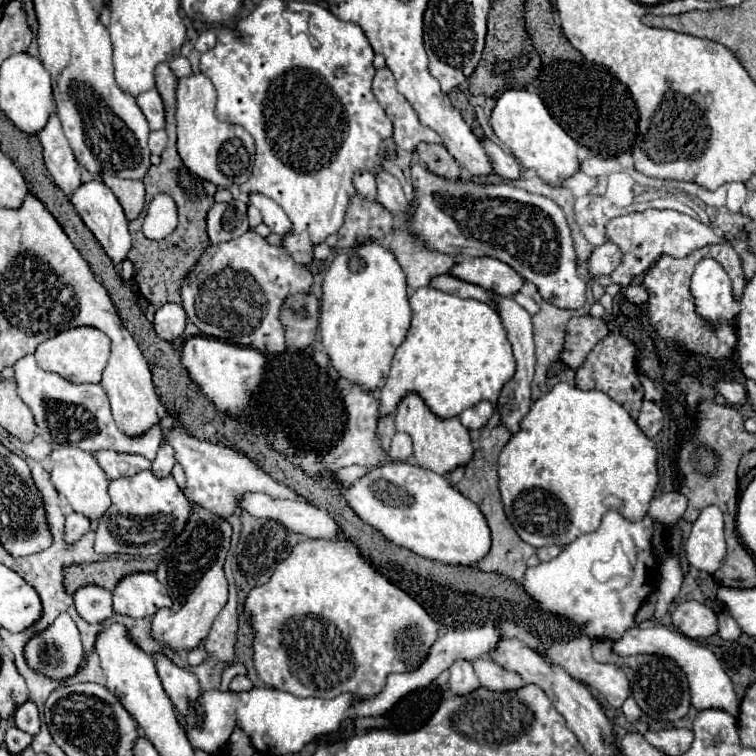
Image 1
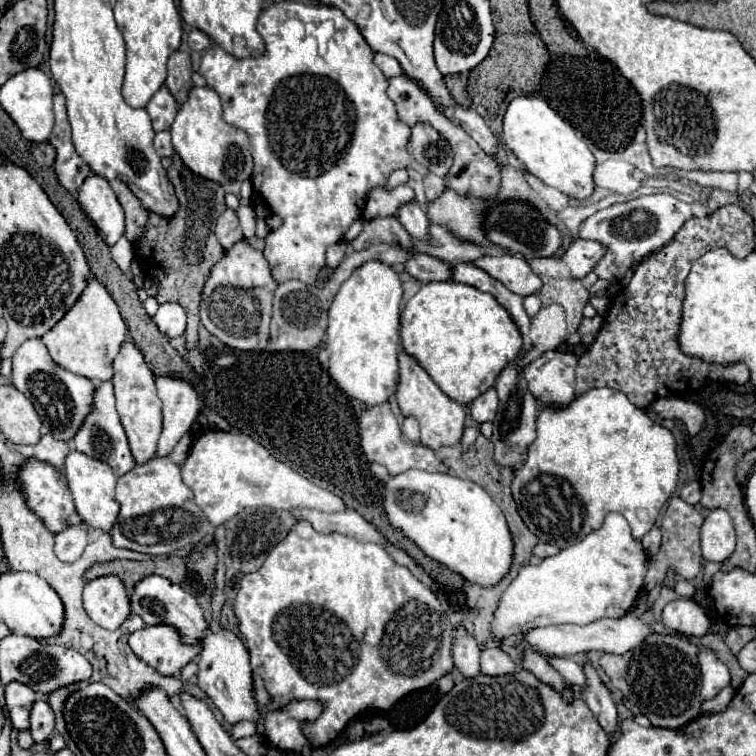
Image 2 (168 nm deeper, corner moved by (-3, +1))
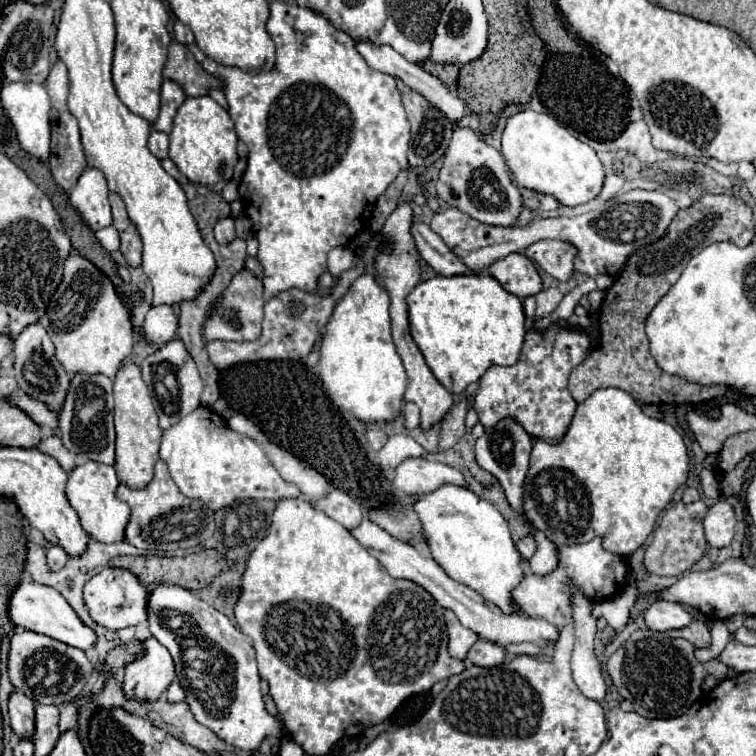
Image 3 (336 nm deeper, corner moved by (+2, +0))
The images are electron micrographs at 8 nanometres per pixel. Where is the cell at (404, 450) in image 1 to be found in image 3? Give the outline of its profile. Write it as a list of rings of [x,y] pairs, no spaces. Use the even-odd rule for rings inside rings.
[[[408,402],[402,410],[402,416],[404,416],[404,428],[406,430],[414,430],[414,428],[420,426],[420,410],[418,410],[416,404]]]

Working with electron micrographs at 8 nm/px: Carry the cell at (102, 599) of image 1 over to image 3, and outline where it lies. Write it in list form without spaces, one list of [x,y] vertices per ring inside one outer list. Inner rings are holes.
[[[102,568],[96,572],[84,586],[84,604],[88,608],[90,618],[110,630],[120,630],[128,626],[136,626],[140,622],[146,622],[144,614],[144,598],[148,588],[138,582],[134,574],[120,568]]]

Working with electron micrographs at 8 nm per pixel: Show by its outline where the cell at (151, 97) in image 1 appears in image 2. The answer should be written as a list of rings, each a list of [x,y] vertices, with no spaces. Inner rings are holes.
[[[161,87],[153,95],[153,99],[149,101],[149,105],[145,109],[151,115],[151,121],[153,121],[153,129],[155,131],[171,129],[173,119],[175,119],[175,113],[177,113],[177,103],[175,103],[175,97],[169,93],[167,87]]]

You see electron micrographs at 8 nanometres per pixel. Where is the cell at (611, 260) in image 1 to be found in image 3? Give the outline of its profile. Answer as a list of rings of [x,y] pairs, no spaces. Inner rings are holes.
[[[540,240],[532,246],[528,246],[526,256],[540,264],[552,278],[566,282],[570,280],[572,272],[574,272],[574,260],[576,260],[576,246],[572,246],[570,242],[562,242],[562,240]]]

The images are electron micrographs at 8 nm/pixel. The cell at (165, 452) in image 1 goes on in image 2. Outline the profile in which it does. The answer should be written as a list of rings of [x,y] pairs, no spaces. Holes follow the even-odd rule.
[[[171,375],[155,377],[159,399],[163,401],[163,433],[159,439],[157,455],[169,455],[175,443],[189,431],[189,425],[197,419],[201,411],[199,393],[189,379],[179,379]]]

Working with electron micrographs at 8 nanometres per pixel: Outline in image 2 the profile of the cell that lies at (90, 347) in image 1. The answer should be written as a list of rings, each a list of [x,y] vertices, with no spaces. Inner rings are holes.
[[[89,277],[89,285],[83,289],[77,305],[73,305],[73,309],[69,309],[69,313],[65,313],[49,333],[45,333],[43,343],[47,345],[53,361],[63,369],[91,381],[107,381],[113,377],[113,359],[125,343],[127,333],[129,329],[119,315],[113,297],[95,277]]]

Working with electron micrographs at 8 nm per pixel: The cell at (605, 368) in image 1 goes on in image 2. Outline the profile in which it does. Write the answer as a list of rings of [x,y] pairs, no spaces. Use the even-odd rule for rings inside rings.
[[[723,205],[707,217],[691,217],[673,241],[659,251],[653,251],[637,265],[623,295],[611,301],[595,343],[579,359],[577,395],[595,387],[611,387],[623,391],[635,407],[647,409],[659,397],[683,397],[691,389],[701,389],[707,381],[727,381],[737,385],[749,381],[749,369],[743,363],[713,365],[687,357],[677,345],[681,301],[685,297],[683,281],[691,271],[693,261],[715,247],[727,247],[741,259],[753,251],[753,217],[741,205]]]

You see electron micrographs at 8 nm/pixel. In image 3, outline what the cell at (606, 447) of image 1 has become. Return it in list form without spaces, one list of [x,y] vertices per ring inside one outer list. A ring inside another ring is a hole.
[[[602,388],[602,390],[596,390],[592,392],[584,402],[578,404],[576,408],[576,414],[566,430],[566,434],[562,436],[562,440],[558,444],[548,444],[546,440],[538,438],[534,442],[534,448],[532,448],[532,454],[530,454],[530,468],[528,468],[528,474],[526,474],[526,482],[524,482],[524,498],[522,498],[522,510],[524,510],[524,516],[526,520],[540,532],[546,534],[546,538],[550,542],[554,542],[556,546],[564,546],[564,544],[580,544],[580,542],[590,542],[592,538],[602,538],[604,540],[604,548],[608,552],[614,552],[614,554],[620,554],[620,556],[632,556],[636,548],[640,548],[646,538],[650,536],[650,532],[654,530],[654,524],[656,524],[656,518],[660,516],[660,512],[668,506],[668,502],[672,500],[674,492],[686,482],[688,478],[688,454],[686,454],[686,446],[682,442],[682,436],[670,426],[666,424],[664,420],[660,418],[650,418],[642,412],[642,408],[636,404],[636,400],[626,394],[624,390],[618,390],[618,388]]]

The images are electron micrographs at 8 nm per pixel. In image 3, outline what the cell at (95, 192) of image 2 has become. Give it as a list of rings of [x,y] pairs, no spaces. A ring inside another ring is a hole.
[[[84,170],[84,174],[78,178],[76,186],[70,192],[70,202],[94,232],[112,224],[108,186],[100,170]]]

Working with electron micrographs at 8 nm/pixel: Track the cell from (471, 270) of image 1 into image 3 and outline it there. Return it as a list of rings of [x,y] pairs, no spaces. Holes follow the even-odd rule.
[[[510,254],[502,260],[490,264],[488,274],[496,278],[502,288],[518,298],[534,296],[542,290],[542,280],[530,258],[522,254]]]

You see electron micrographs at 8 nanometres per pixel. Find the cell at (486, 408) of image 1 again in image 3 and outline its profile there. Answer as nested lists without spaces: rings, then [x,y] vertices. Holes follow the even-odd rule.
[[[550,326],[546,334],[528,330],[524,348],[514,366],[492,366],[480,378],[474,410],[484,428],[504,416],[514,416],[534,438],[558,442],[574,416],[576,402],[568,390],[568,376],[590,352],[590,338],[580,330]],[[544,336],[544,338],[542,338]]]

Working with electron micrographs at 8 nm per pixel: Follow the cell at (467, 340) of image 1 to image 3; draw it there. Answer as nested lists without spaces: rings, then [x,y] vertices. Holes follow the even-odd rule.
[[[434,276],[426,282],[420,282],[406,298],[408,302],[408,322],[410,334],[420,348],[428,368],[436,376],[436,380],[452,394],[462,394],[468,384],[478,382],[482,374],[498,364],[512,366],[516,364],[526,328],[524,328],[524,310],[518,296],[508,294],[492,276]]]

